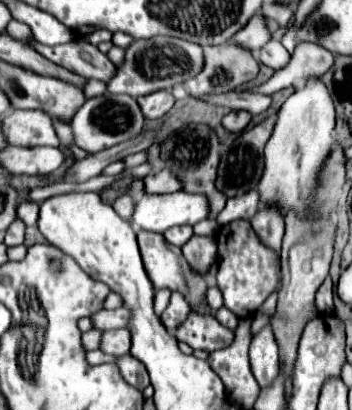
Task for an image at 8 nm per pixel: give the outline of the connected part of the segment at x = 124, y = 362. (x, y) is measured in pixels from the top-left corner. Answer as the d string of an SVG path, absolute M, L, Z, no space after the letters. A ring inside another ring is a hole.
M132 355L120 357L118 367L120 367L120 371L122 371L122 377L124 377L130 385L134 385L134 387L138 387L138 389L146 389L146 387L150 385L150 377L148 377L146 367L144 367L138 359L134 359Z

